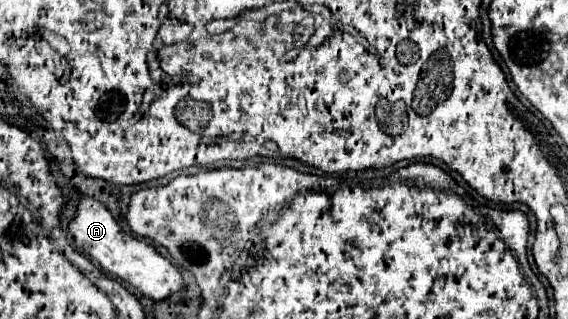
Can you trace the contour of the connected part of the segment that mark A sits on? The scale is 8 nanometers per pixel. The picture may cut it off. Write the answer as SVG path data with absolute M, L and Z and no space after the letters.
M87 196L81 198L77 206L77 214L69 224L69 232L73 234L77 250L81 250L85 256L97 262L107 274L129 282L133 288L141 290L145 296L153 300L169 298L171 294L179 292L185 286L181 272L143 238L135 238L135 236L131 238L129 234L125 234L119 228L117 220L111 216L111 212L99 200Z

